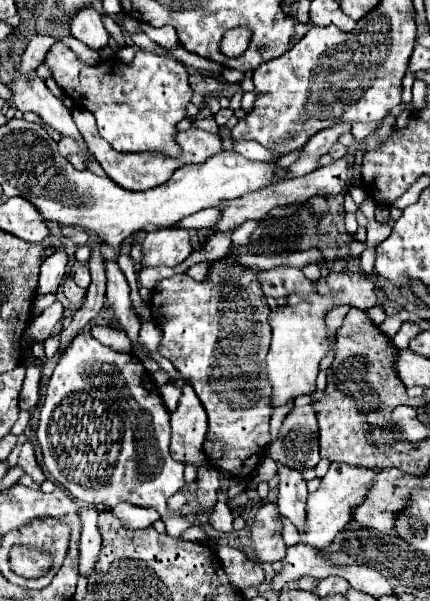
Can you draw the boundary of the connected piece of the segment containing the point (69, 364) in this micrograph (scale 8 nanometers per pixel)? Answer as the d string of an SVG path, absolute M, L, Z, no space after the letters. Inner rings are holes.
M79 333L53 369L35 435L43 453L45 469L53 475L55 483L63 487L69 495L99 509L115 507L121 501L137 507L155 509L167 527L167 535L181 537L187 529L195 527L195 523L191 523L181 513L171 513L167 501L171 495L175 495L175 491L179 491L179 487L184 487L185 465L175 461L169 453L169 411L161 403L161 397L155 389L157 385L137 357L133 357L131 353L117 353L111 347L101 345L97 339L91 337L91 333ZM131 403L139 409L135 415L133 411L127 411ZM151 453L159 457L159 465L157 469L147 473L147 467L153 467L153 463L149 463L145 455Z

